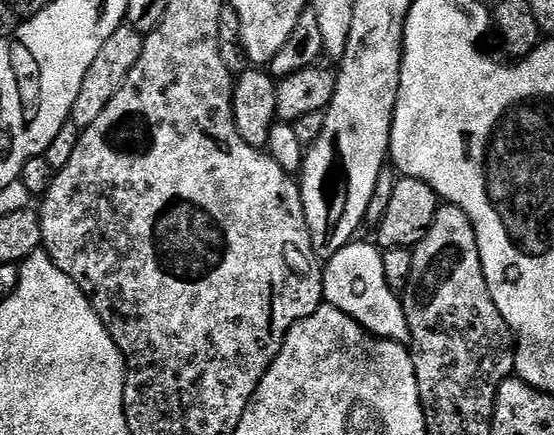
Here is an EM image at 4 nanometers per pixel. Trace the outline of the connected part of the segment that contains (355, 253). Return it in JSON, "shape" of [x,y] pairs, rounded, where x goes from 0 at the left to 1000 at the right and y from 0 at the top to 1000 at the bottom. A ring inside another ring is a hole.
{"shape":[[[635,559],[588,593],[583,618],[583,687],[588,699],[630,724],[679,775],[697,775],[702,784],[726,786],[736,772],[727,724],[727,694],[699,648],[693,584],[675,561],[670,563]]]}

